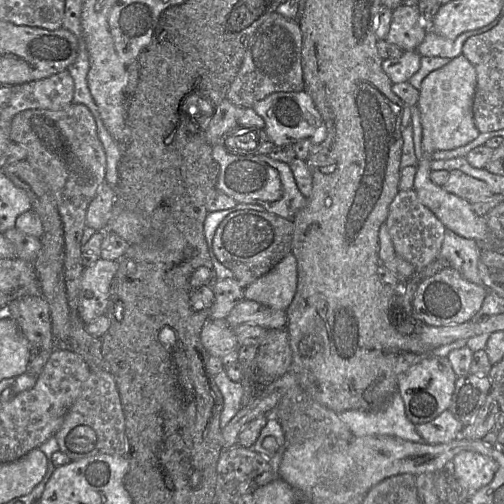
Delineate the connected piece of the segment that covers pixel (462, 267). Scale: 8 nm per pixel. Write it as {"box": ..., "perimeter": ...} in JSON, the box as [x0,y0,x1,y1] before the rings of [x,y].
{"box":[440,228,491,290],"perimeter":[[[446,228],[440,258],[446,259],[449,266],[456,269],[468,281],[491,290],[479,271],[480,243],[462,237]]]}

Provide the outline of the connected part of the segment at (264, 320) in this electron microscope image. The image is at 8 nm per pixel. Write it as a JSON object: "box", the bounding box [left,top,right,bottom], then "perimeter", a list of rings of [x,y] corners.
{"box":[226,299,287,330],"perimeter":[[[243,299],[232,309],[226,320],[231,327],[251,324],[267,330],[278,330],[285,329],[287,326],[286,311],[246,299]]]}

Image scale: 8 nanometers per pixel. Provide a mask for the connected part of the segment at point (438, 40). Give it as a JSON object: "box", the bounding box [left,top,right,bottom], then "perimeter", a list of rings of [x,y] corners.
{"box":[417,16,501,59],"perimeter":[[[497,16],[495,20],[486,26],[463,32],[455,40],[443,38],[429,27],[425,39],[418,47],[417,52],[421,57],[445,57],[453,59],[462,54],[463,45],[469,37],[492,29],[501,18]]]}

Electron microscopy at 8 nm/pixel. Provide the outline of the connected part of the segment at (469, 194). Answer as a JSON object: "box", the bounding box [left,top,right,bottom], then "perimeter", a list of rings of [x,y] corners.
{"box":[442,170,493,203],"perimeter":[[[461,170],[449,171],[449,178],[442,187],[447,192],[453,193],[470,203],[487,199],[493,194],[485,181],[472,177]]]}

